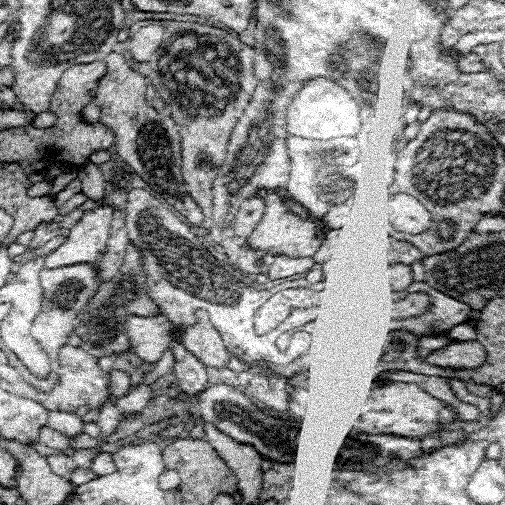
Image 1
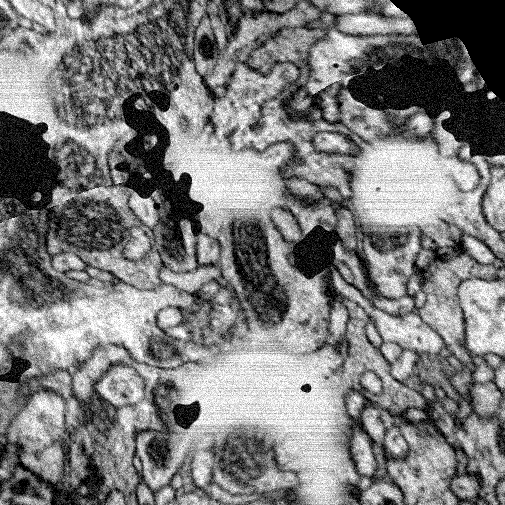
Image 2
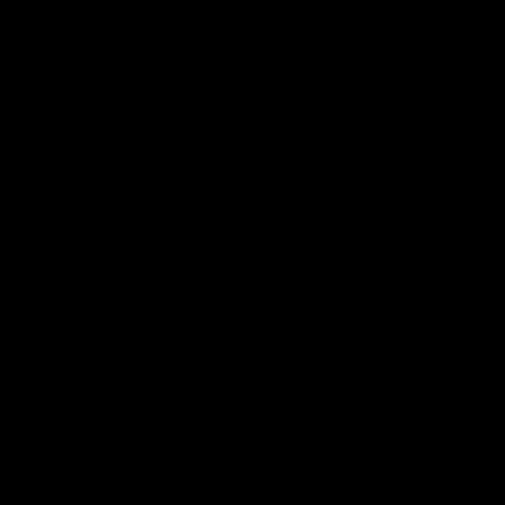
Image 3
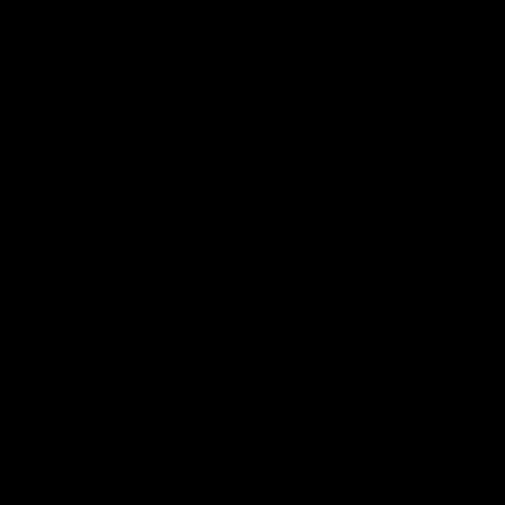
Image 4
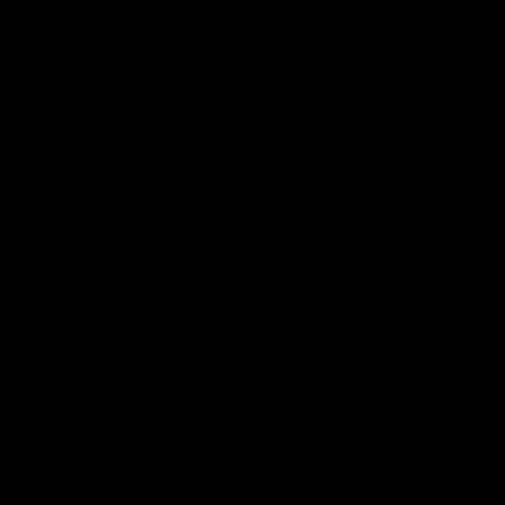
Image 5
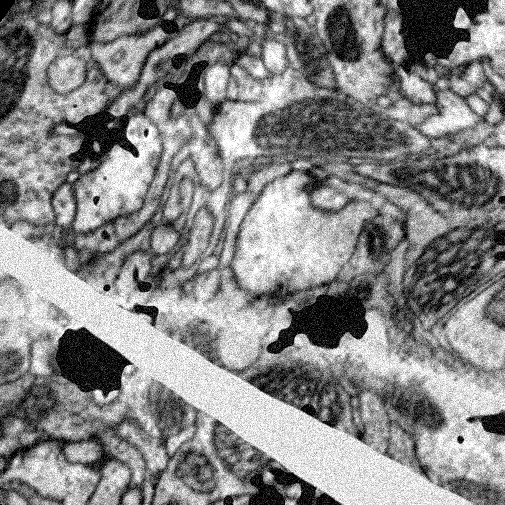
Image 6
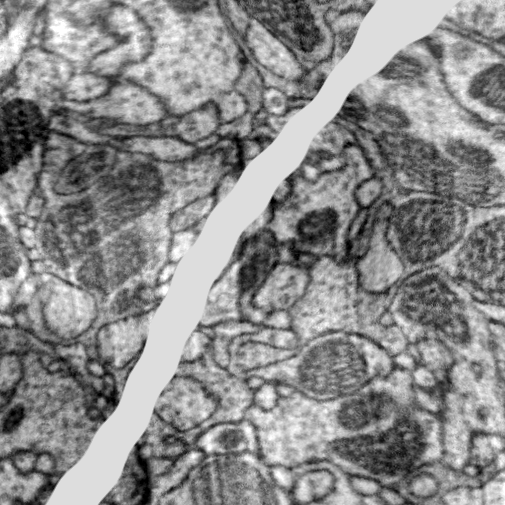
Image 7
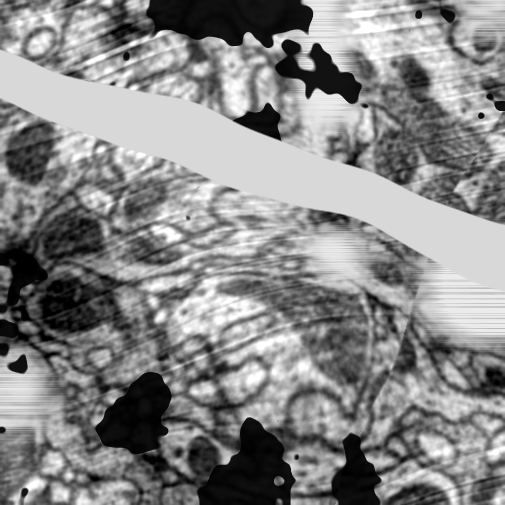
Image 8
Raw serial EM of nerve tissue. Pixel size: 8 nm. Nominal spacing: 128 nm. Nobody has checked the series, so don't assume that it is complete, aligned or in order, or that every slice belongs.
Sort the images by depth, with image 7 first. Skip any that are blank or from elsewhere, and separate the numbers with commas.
7, 8, 2, 1, 6

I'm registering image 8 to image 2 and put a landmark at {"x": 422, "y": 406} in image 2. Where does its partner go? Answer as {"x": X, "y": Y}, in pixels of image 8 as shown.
{"x": 66, "y": 393}

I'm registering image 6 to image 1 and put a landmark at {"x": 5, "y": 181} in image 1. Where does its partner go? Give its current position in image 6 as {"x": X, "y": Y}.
{"x": 483, "y": 44}

